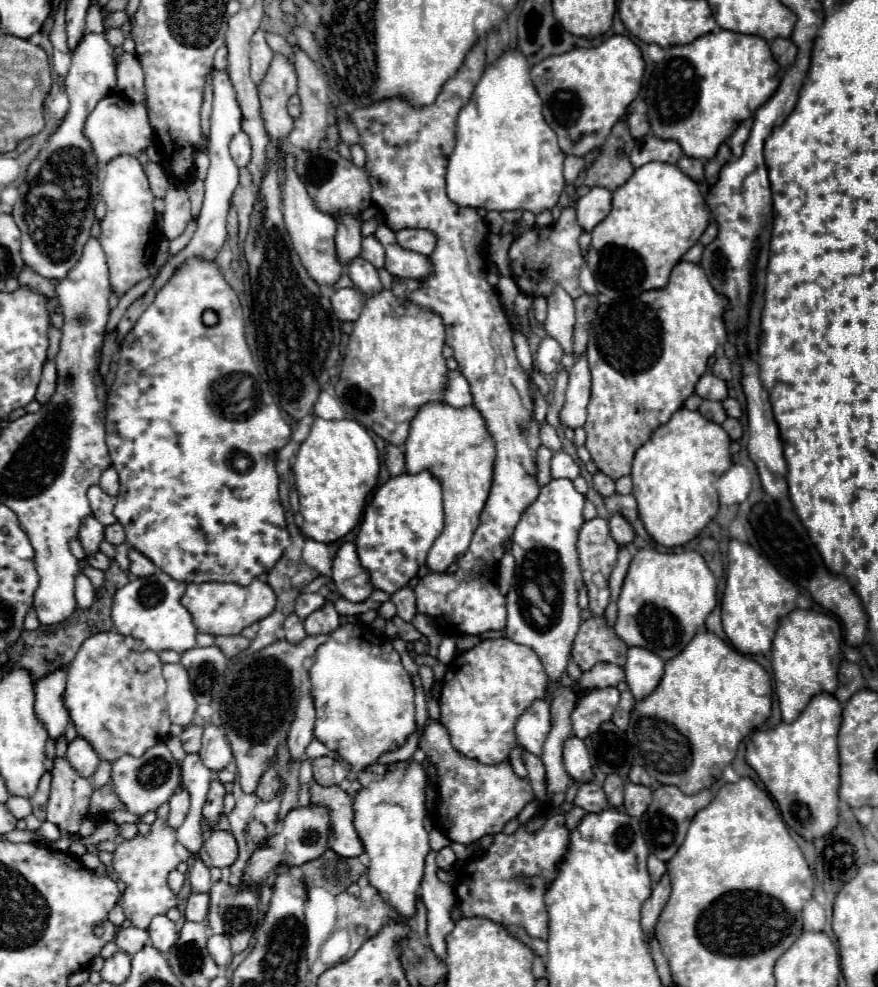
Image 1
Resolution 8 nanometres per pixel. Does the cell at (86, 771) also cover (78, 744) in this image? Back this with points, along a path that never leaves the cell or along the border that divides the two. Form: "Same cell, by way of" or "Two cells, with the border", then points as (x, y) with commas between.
Same cell, by way of (87, 758)

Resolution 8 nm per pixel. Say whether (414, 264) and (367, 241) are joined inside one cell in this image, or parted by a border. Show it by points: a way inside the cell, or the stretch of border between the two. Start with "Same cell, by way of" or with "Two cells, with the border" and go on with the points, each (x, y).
Two cells, with the border (374, 234), (374, 236), (376, 236), (376, 238), (382, 243), (382, 246), (385, 250), (384, 267)

